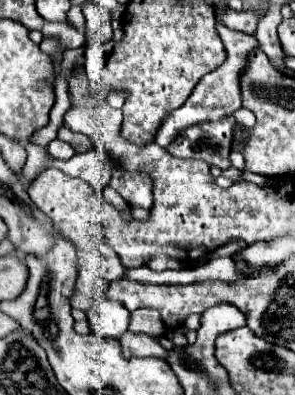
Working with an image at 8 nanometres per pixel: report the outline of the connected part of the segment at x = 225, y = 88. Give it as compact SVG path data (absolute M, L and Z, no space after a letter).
M218 23L218 33L220 33L220 39L228 51L228 59L212 73L204 75L198 85L194 87L192 95L188 97L188 101L172 111L172 115L166 115L166 119L162 121L162 127L158 129L158 135L156 135L156 143L162 145L164 149L168 149L174 139L178 137L178 133L182 133L184 129L192 127L192 125L200 125L200 123L208 123L208 121L220 121L220 119L226 119L226 117L232 117L234 111L242 109L242 99L240 99L240 87L238 87L238 75L246 69L248 65L248 53L254 51L258 47L256 39L250 39L250 35L246 33L240 33L240 31L232 31L224 25Z

